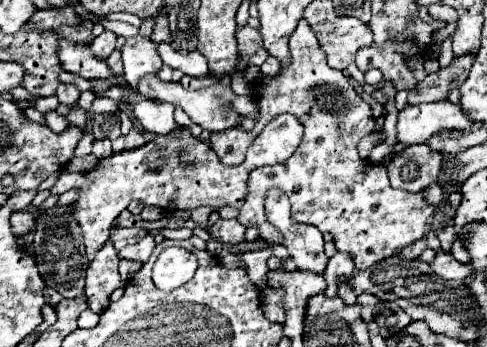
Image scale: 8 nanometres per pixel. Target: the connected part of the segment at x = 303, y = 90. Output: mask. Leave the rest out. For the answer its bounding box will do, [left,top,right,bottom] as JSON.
[210,18,436,270]

